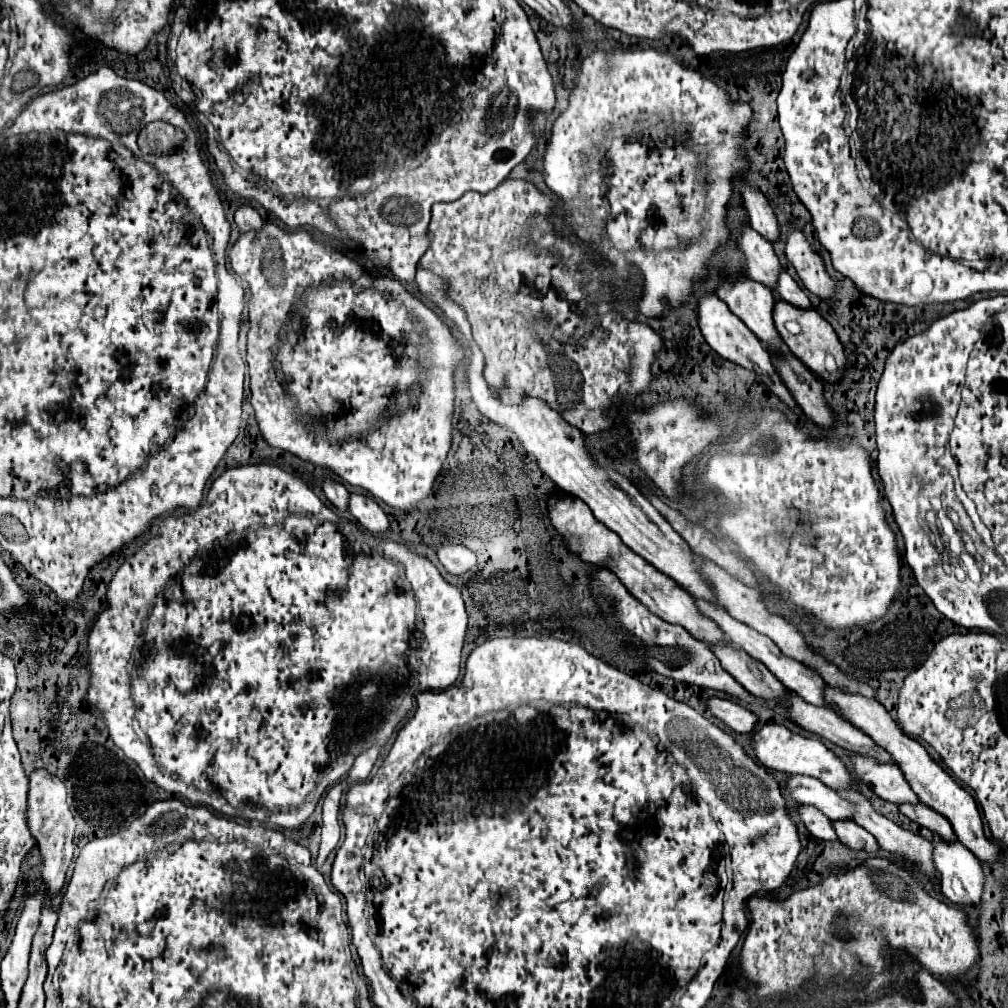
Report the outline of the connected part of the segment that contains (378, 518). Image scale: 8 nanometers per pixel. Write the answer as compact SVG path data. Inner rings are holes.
M352 492L350 500L348 500L348 510L366 530L370 530L374 534L382 534L388 528L388 516L378 506L378 502L366 494Z

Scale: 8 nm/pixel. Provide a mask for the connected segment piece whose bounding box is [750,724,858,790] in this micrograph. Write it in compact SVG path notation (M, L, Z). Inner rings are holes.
M766 724L760 730L752 732L750 746L754 750L756 760L768 770L778 770L778 772L788 772L788 774L806 774L806 776L822 780L826 786L834 790L838 790L838 786L854 786L854 790L858 790L846 766L834 756L834 752L830 752L816 738L804 738L796 732L790 732L786 726L780 726L780 724Z

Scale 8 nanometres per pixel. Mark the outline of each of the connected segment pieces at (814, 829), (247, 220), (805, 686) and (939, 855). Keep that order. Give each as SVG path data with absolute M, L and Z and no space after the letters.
M798 806L796 810L800 814L800 820L804 822L806 830L820 838L820 840L836 840L834 828L832 828L832 820L826 818L820 810L816 810L814 806Z
M242 206L242 208L238 208L236 214L234 214L234 220L236 220L236 226L238 226L240 234L246 234L246 232L250 232L250 230L260 232L262 226L264 226L260 214L258 214L252 206Z
M694 598L694 602L696 602L696 606L698 606L698 610L704 614L704 616L708 616L710 620L714 618L714 622L718 622L718 626L720 626L720 630L730 638L730 642L732 644L736 644L738 648L742 648L742 650L746 650L752 658L756 658L756 660L760 660L782 684L784 684L784 688L786 690L794 690L798 696L802 696L806 702L810 702L810 704L822 704L824 706L824 698L822 698L822 688L826 686L826 682L812 670L812 668L808 668L808 666L804 666L802 662L798 662L798 660L792 660L792 658L788 658L788 656L784 656L776 646L774 646L774 642L770 642L770 638L766 638L766 636L762 636L762 634L758 634L756 630L750 630L750 626L746 626L746 624L742 624L742 622L738 622L738 620L734 620L730 614L726 614L722 608L718 608L718 606L712 606L710 602L706 602L706 600L702 600L702 598Z
M932 840L932 858L940 874L940 888L944 896L958 906L976 906L982 896L982 866L980 860L958 840Z

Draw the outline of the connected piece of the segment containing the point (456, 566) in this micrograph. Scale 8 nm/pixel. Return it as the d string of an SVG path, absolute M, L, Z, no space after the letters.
M440 544L440 548L436 548L436 554L442 566L456 576L468 572L476 564L476 556L462 544Z

